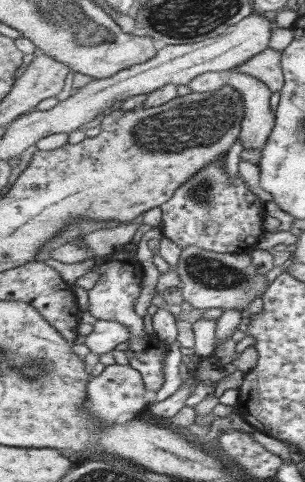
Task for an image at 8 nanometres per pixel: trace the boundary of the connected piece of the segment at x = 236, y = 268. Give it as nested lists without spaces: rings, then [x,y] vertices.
[[[187,246],[181,250],[177,261],[176,272],[181,280],[181,291],[184,301],[188,301],[195,309],[237,309],[243,311],[247,305],[257,299],[262,298],[267,291],[267,276],[257,273],[249,254],[226,254],[215,253],[213,251],[198,248],[197,246]]]

